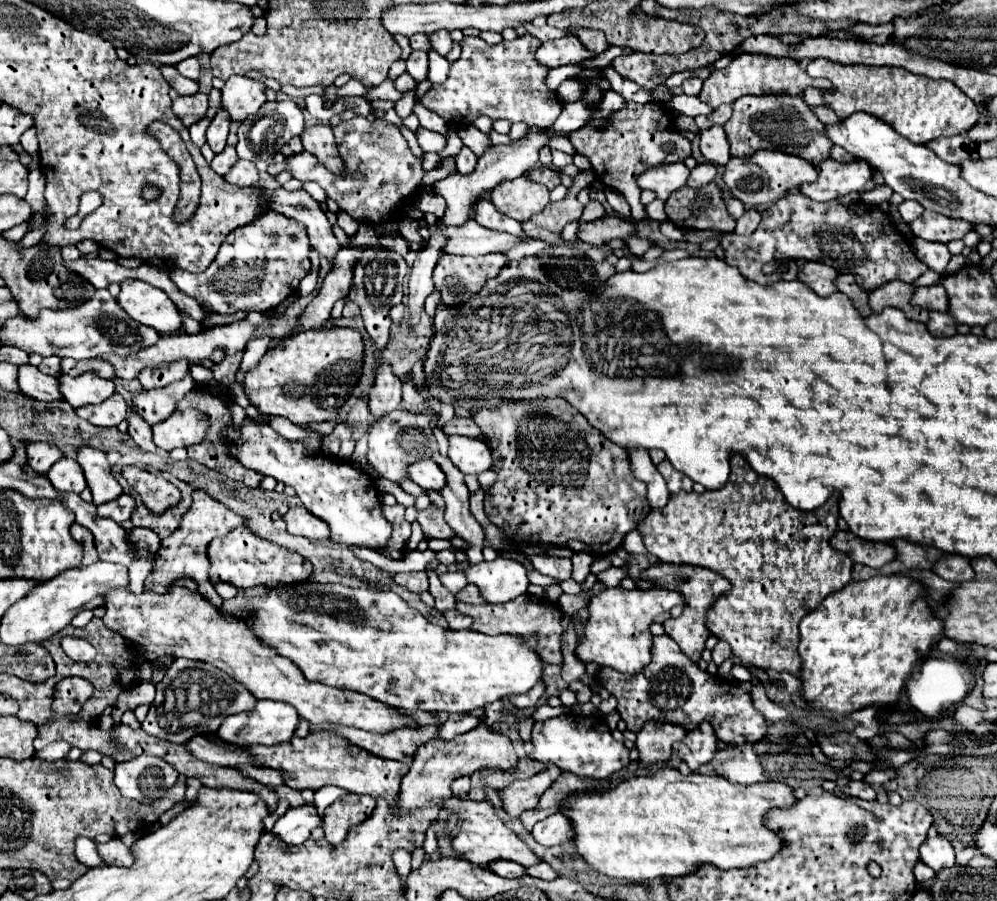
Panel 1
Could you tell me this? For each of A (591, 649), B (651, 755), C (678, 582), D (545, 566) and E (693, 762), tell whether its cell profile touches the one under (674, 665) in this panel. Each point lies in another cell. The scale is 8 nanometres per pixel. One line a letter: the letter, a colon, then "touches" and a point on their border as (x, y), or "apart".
A: touches (639, 671)
B: touches (662, 722)
C: touches (681, 649)
D: apart
E: touches (698, 724)

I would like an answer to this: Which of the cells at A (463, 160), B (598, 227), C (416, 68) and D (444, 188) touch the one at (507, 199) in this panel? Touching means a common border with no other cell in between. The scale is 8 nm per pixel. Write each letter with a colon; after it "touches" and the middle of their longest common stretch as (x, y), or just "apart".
A: apart
B: apart
C: apart
D: touches (515, 177)

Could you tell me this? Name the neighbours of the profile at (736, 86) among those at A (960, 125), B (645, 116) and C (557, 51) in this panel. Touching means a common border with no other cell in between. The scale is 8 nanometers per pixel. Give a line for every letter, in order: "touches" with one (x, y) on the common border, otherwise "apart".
A: touches (817, 87)
B: apart
C: apart

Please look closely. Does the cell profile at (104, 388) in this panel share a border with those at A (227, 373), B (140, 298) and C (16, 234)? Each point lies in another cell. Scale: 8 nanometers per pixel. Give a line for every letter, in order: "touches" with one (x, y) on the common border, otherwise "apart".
A: apart
B: apart
C: apart

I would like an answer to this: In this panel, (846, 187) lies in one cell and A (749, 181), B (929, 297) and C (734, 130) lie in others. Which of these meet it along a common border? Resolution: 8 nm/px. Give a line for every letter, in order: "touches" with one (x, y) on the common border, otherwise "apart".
A: touches (810, 182)
B: apart
C: touches (822, 160)

